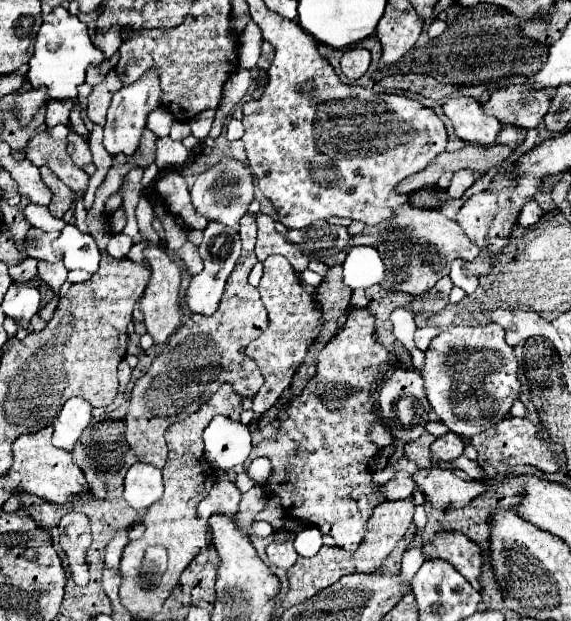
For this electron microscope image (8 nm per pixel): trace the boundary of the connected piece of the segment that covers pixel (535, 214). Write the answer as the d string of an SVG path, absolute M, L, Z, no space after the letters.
M533 199L533 201L529 201L529 205L525 205L525 209L521 209L521 217L517 221L521 227L531 227L541 219L541 215L543 215L543 211L537 205L537 201Z

